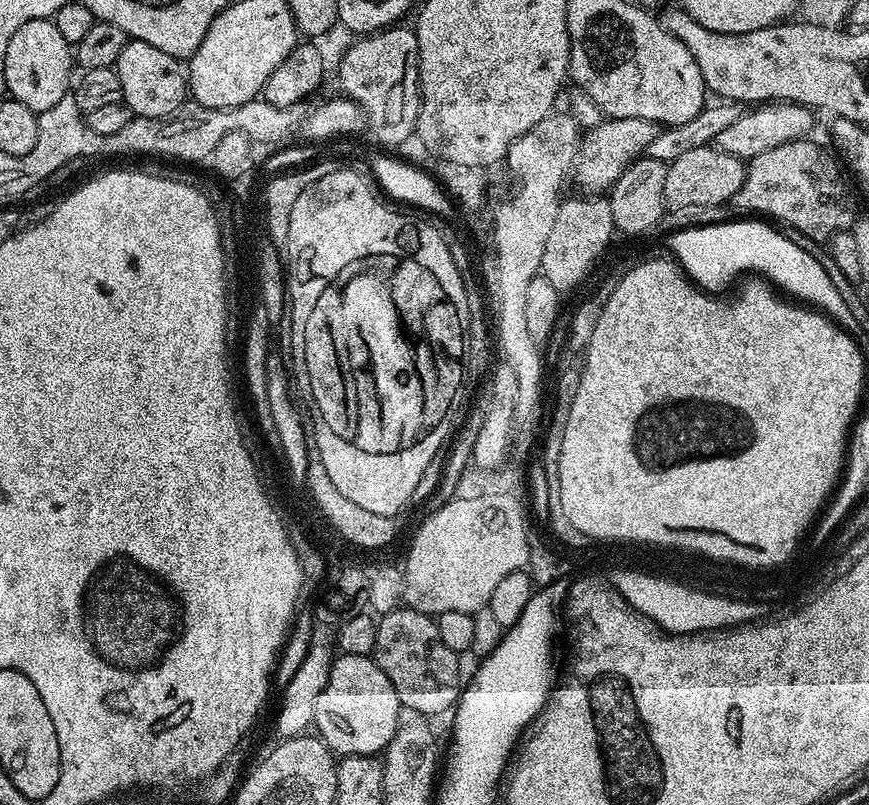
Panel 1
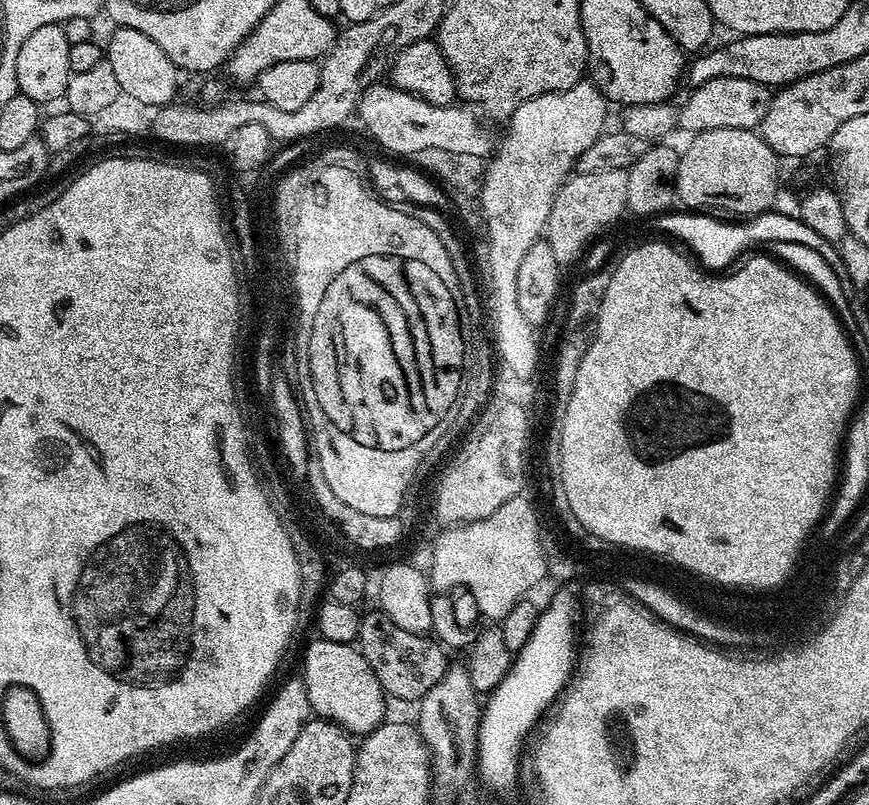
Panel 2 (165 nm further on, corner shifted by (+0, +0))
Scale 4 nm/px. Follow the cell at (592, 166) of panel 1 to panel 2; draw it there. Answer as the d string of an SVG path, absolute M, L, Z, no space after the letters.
M710 78L710 82L692 88L689 93L684 105L680 104L678 108L679 127L685 128L688 134L706 130L759 129L774 95L773 89L750 82L750 78Z

